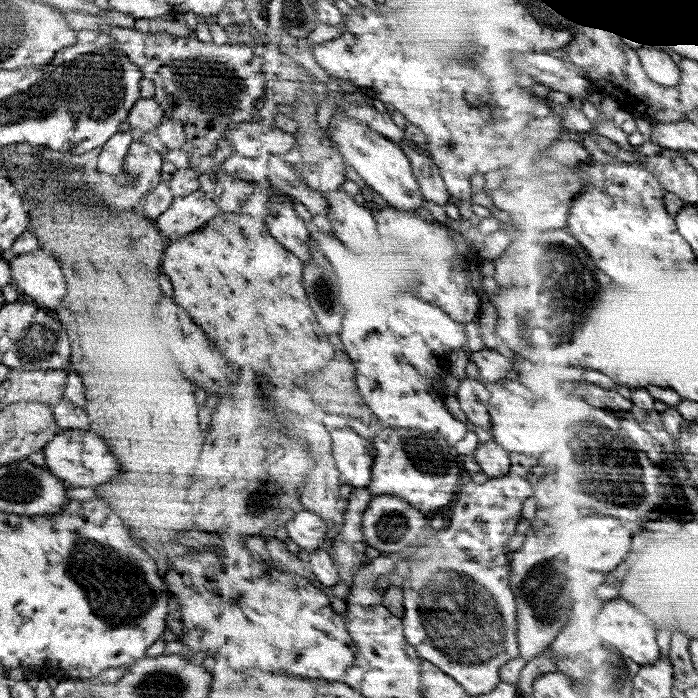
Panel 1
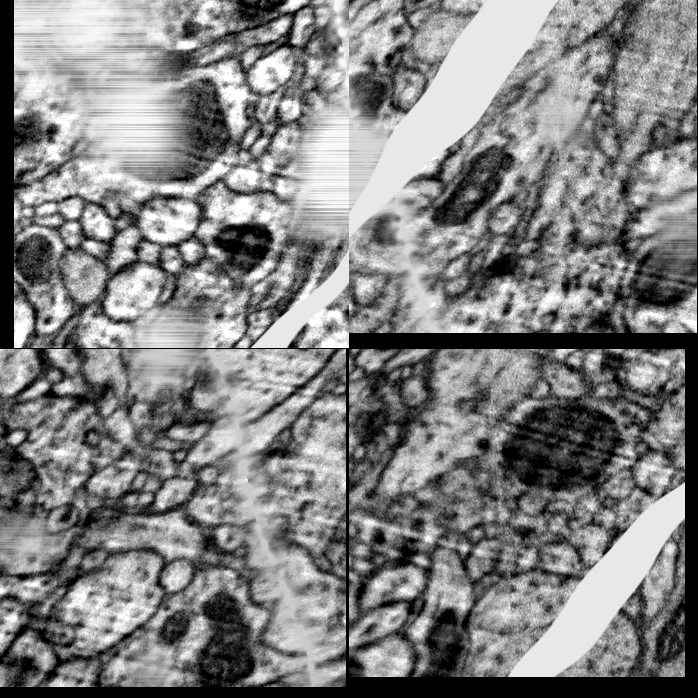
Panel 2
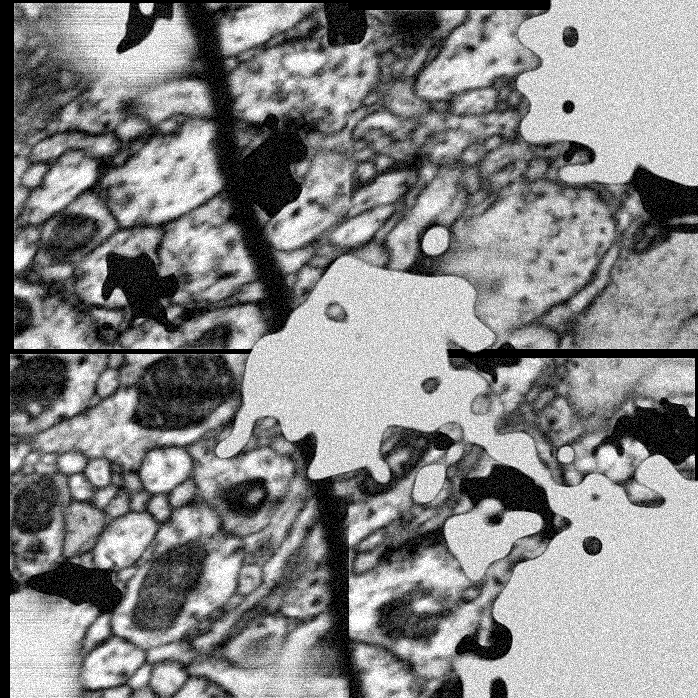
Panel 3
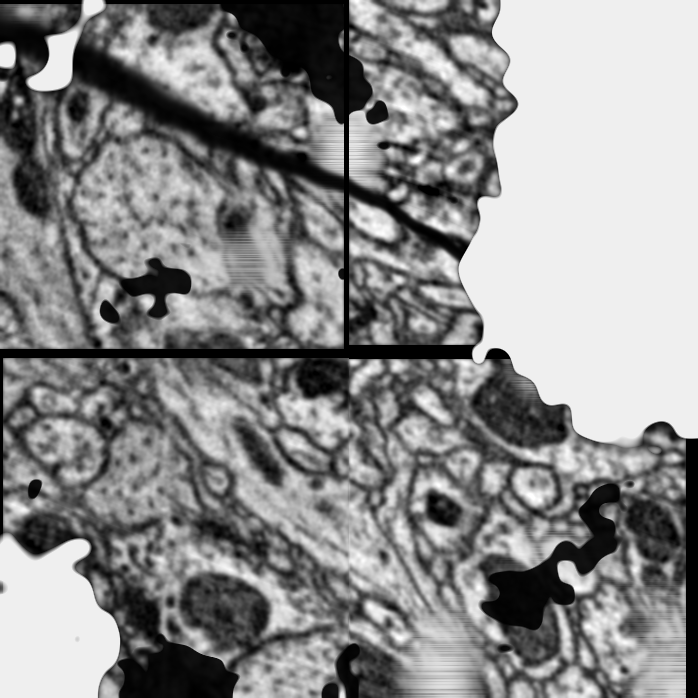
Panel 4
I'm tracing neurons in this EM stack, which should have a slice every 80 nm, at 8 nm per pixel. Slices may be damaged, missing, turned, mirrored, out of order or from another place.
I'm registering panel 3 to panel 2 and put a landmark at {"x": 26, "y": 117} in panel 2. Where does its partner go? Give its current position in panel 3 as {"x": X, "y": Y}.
{"x": 39, "y": 366}

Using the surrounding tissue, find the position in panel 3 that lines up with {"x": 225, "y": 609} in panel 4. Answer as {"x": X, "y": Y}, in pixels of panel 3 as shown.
{"x": 415, "y": 614}

